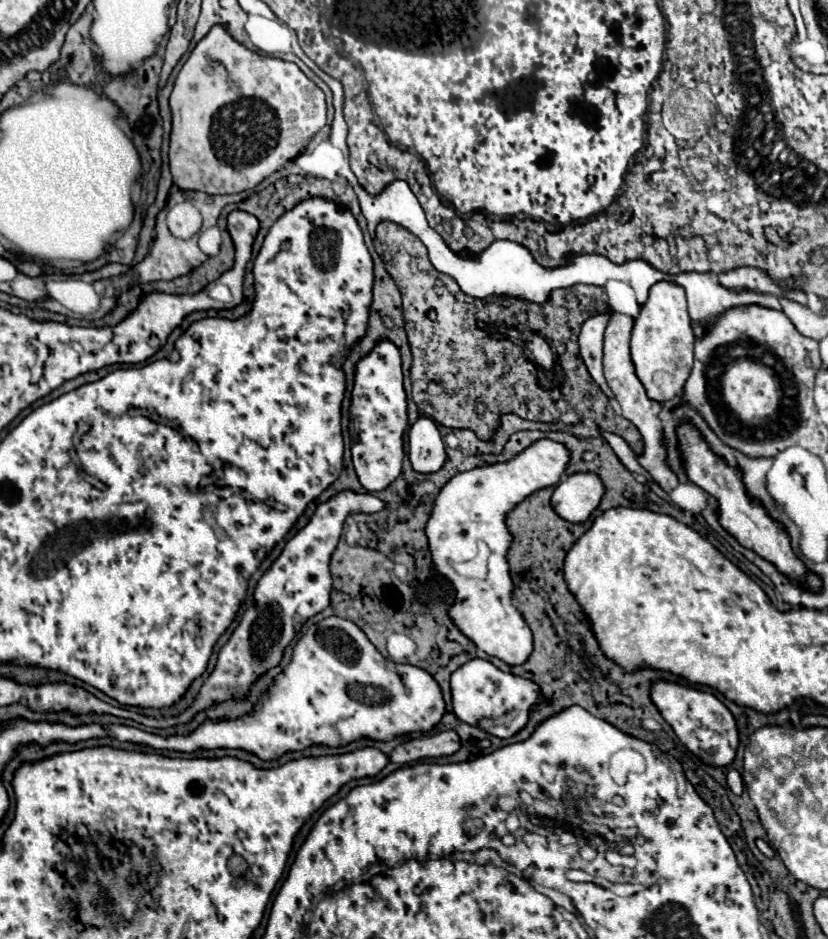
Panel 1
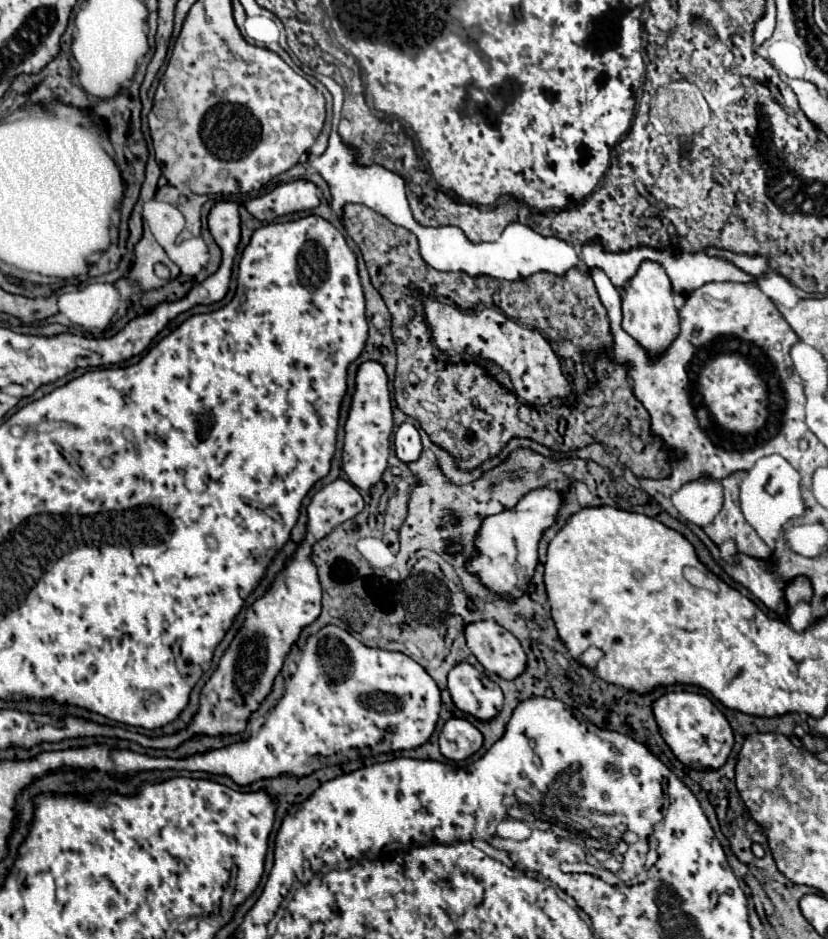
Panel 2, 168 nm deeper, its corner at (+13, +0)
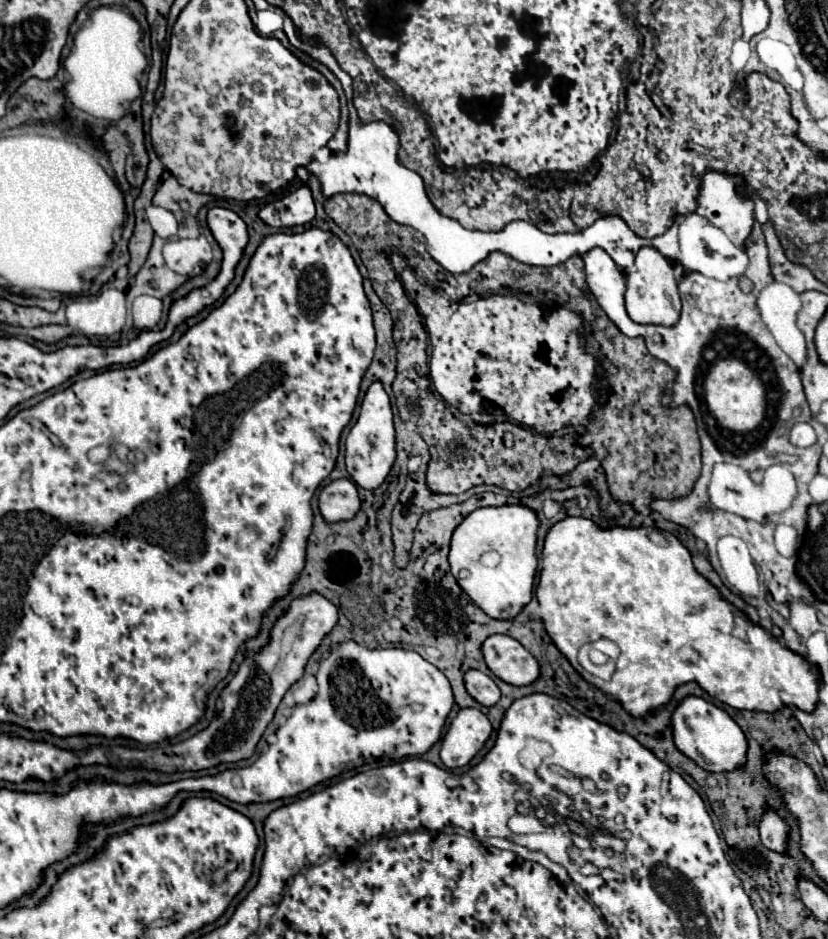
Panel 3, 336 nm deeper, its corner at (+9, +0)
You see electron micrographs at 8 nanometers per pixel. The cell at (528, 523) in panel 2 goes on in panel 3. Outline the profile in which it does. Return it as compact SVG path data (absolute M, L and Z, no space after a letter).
M527 505L483 507L467 515L451 539L451 573L461 589L495 619L513 619L529 601L537 573L537 513Z

